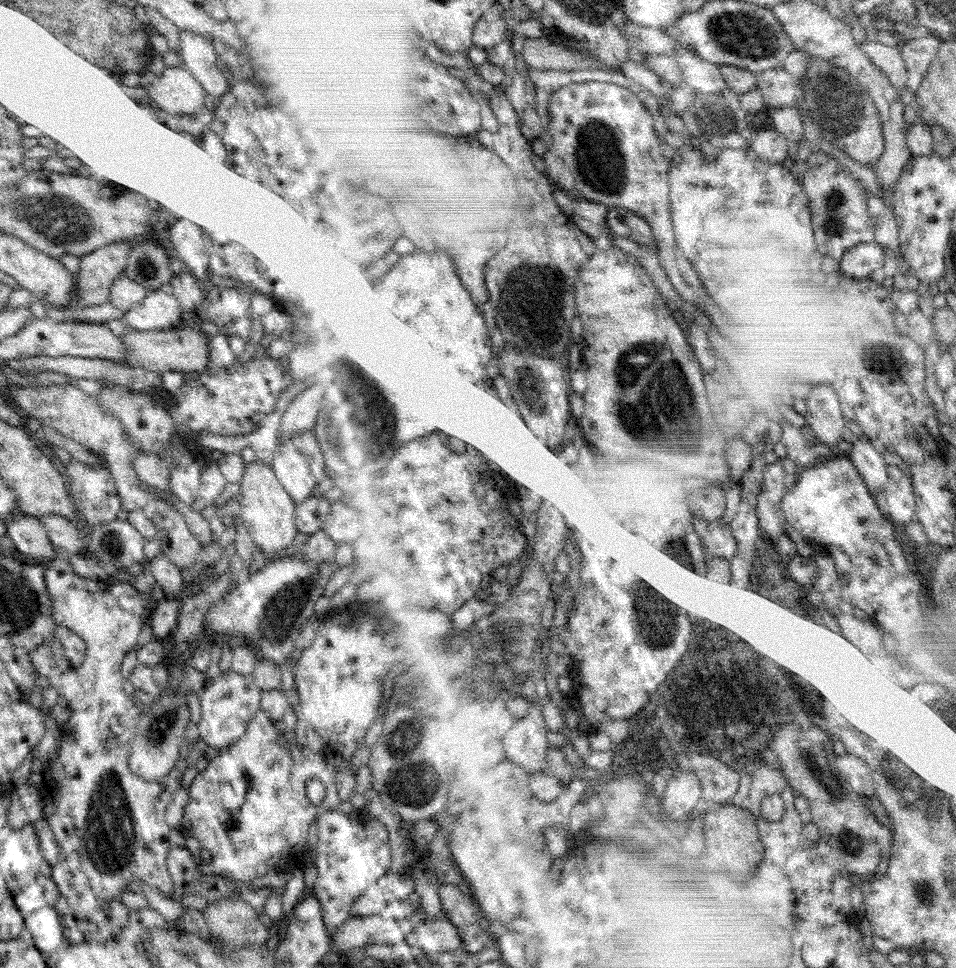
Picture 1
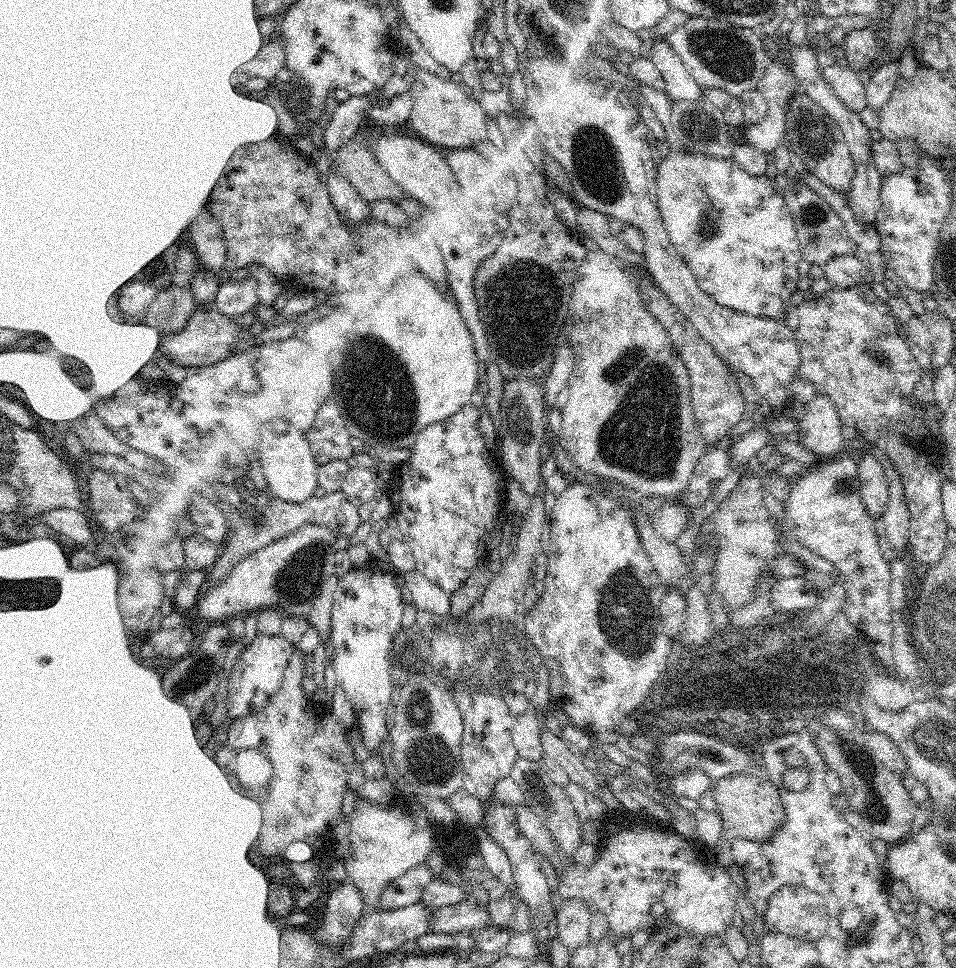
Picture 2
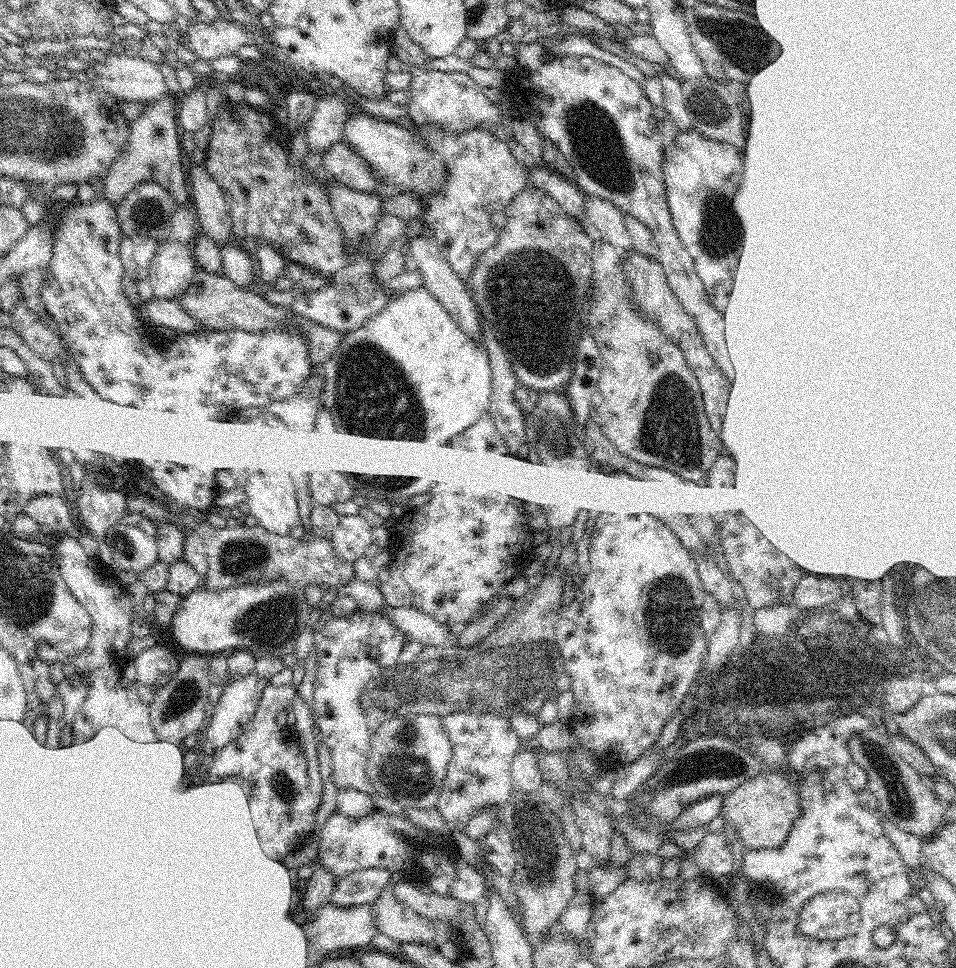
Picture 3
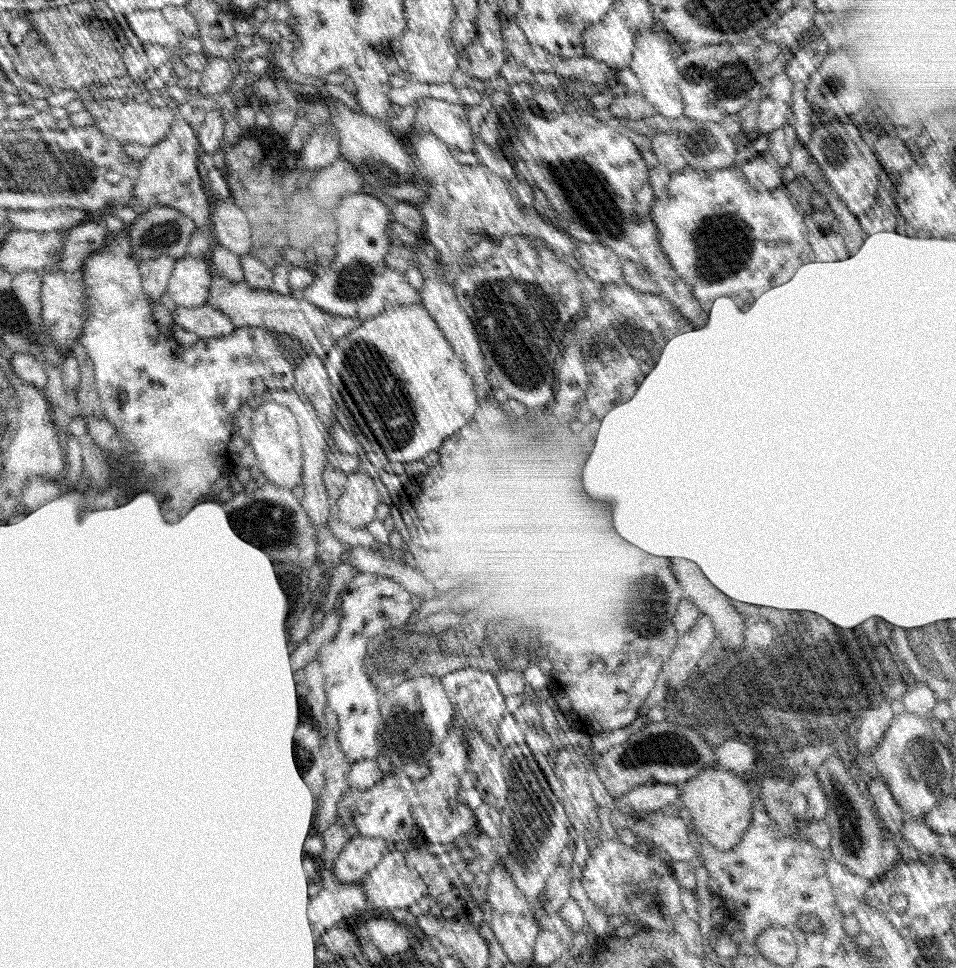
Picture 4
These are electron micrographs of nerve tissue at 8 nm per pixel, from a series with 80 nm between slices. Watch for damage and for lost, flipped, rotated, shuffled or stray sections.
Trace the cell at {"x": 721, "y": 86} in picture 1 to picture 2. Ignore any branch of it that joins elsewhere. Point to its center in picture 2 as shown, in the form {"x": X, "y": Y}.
{"x": 679, "y": 84}

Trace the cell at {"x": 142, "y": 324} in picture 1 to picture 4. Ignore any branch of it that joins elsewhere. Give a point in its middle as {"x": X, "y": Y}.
{"x": 190, "y": 284}

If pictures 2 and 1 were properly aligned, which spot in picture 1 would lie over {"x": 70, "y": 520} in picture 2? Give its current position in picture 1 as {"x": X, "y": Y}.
{"x": 51, "y": 520}

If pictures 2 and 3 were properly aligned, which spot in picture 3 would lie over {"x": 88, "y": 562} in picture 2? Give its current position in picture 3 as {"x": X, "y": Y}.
{"x": 77, "y": 558}

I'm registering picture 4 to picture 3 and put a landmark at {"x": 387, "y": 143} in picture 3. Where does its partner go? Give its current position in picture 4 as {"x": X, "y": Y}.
{"x": 387, "y": 152}

